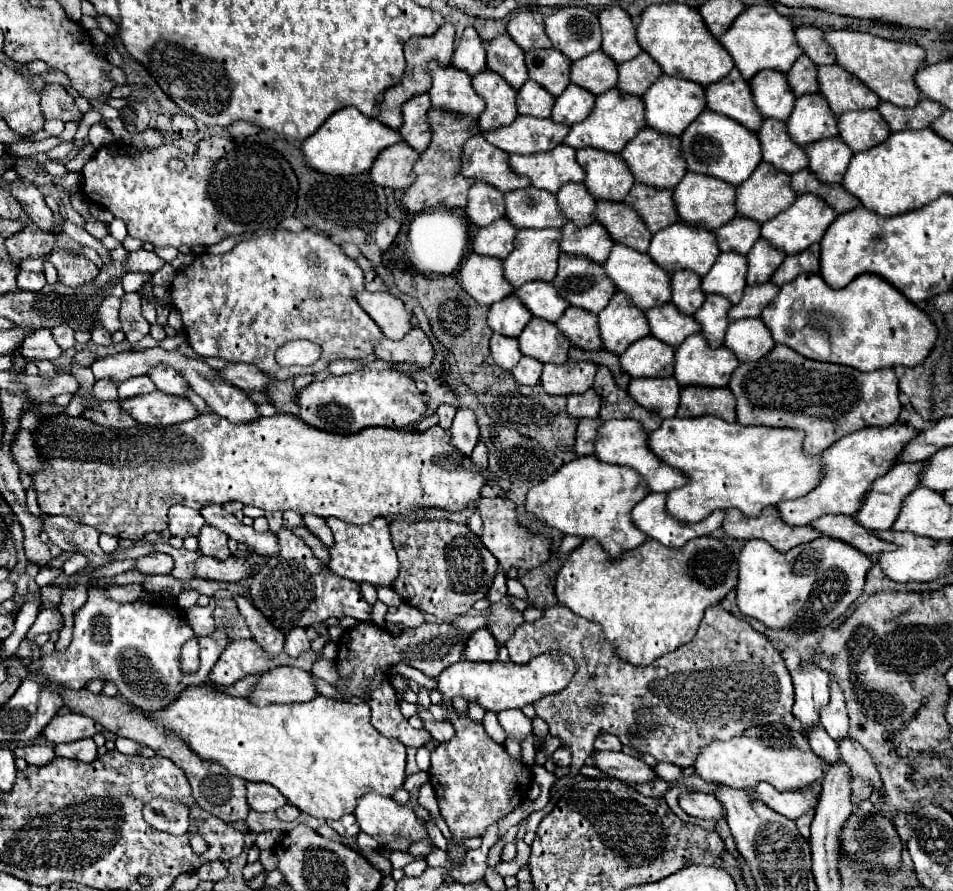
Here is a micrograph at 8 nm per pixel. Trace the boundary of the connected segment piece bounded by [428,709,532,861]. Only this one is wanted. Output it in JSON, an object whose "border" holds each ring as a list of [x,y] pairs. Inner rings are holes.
{"border":[[[452,709],[450,723],[456,735],[432,751],[432,769],[428,775],[440,801],[440,813],[456,839],[456,843],[448,845],[448,853],[454,861],[460,861],[466,853],[462,839],[482,837],[490,823],[514,811],[526,799],[532,773],[520,761],[514,761],[502,745],[492,741],[482,725],[472,723],[468,715],[458,715]]]}

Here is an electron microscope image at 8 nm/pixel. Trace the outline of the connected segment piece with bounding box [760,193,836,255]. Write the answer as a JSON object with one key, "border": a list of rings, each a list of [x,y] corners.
{"border":[[[804,193],[804,195],[798,195],[796,201],[788,209],[778,213],[770,221],[762,223],[760,237],[766,239],[770,245],[776,245],[776,249],[784,251],[786,255],[794,255],[794,253],[800,253],[800,251],[808,249],[812,243],[818,243],[822,239],[824,231],[828,229],[828,225],[834,219],[836,219],[836,211],[834,209],[830,209],[820,197]]]}

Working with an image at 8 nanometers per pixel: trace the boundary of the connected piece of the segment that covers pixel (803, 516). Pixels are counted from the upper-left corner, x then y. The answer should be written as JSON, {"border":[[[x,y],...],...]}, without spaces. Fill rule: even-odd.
{"border":[[[890,425],[888,429],[860,429],[852,435],[842,437],[830,449],[824,449],[820,453],[822,459],[822,479],[816,489],[812,489],[808,495],[792,501],[782,501],[776,505],[780,519],[790,525],[808,525],[810,521],[822,517],[822,515],[856,515],[856,511],[862,507],[864,497],[872,485],[872,481],[880,475],[884,475],[894,463],[896,455],[902,451],[902,447],[918,433],[914,427],[908,425]]]}

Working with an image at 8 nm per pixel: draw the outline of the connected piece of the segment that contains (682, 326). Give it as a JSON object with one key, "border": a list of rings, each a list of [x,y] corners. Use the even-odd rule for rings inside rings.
{"border":[[[670,303],[648,309],[646,319],[650,325],[650,335],[672,347],[700,331],[700,325],[694,321],[694,317],[678,313],[678,309],[674,309]]]}

